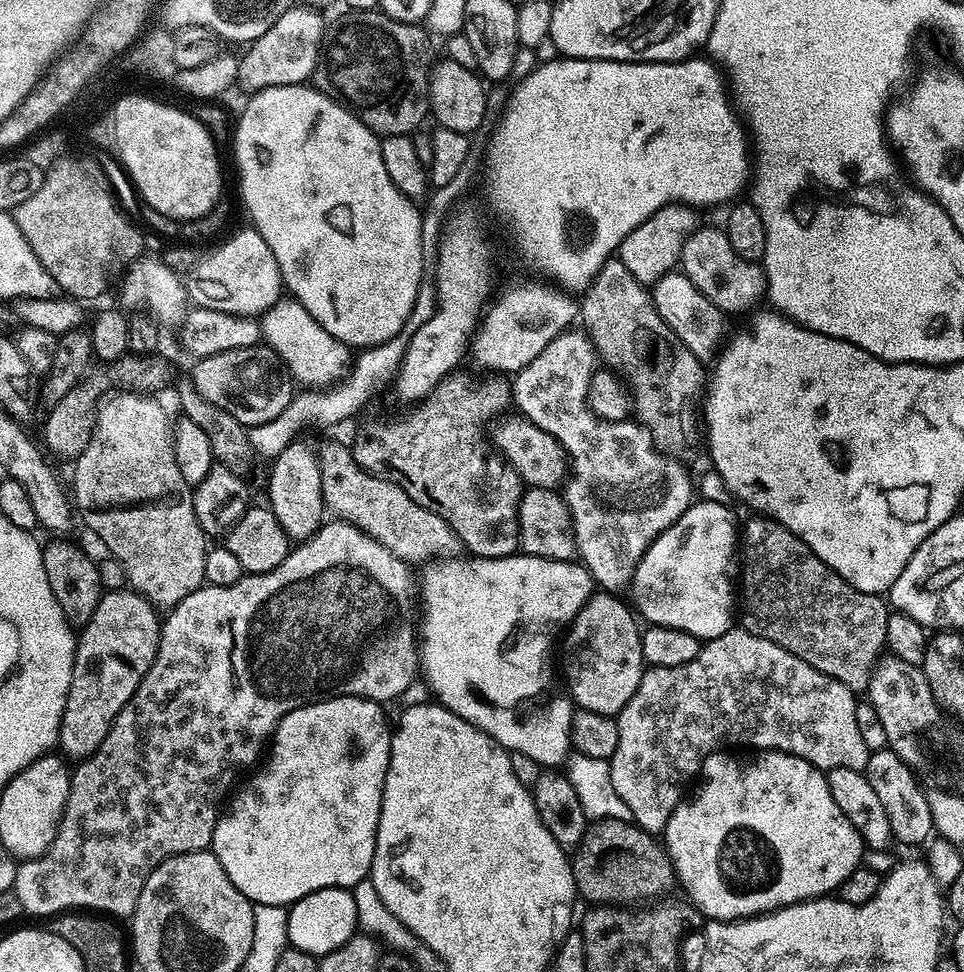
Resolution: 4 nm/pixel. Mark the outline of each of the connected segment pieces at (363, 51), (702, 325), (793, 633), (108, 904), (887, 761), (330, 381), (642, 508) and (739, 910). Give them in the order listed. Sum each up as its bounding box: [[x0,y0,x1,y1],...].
[[311,10,429,136],[650,270,726,362],[739,514,890,694],[14,519,418,918],[862,747,934,845],[260,300,354,390],[510,330,694,594],[662,750,866,922]]

